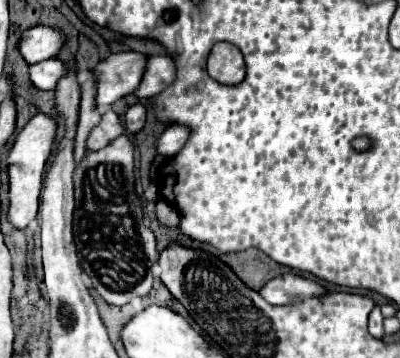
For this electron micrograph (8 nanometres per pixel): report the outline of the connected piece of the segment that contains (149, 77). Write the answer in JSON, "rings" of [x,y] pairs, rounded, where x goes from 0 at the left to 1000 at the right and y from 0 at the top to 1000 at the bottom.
{"rings":[[[373,154],[363,204],[353,221],[348,249],[333,260],[343,277],[378,277],[413,243],[423,243],[438,221],[438,182],[423,170],[418,154]]]}

